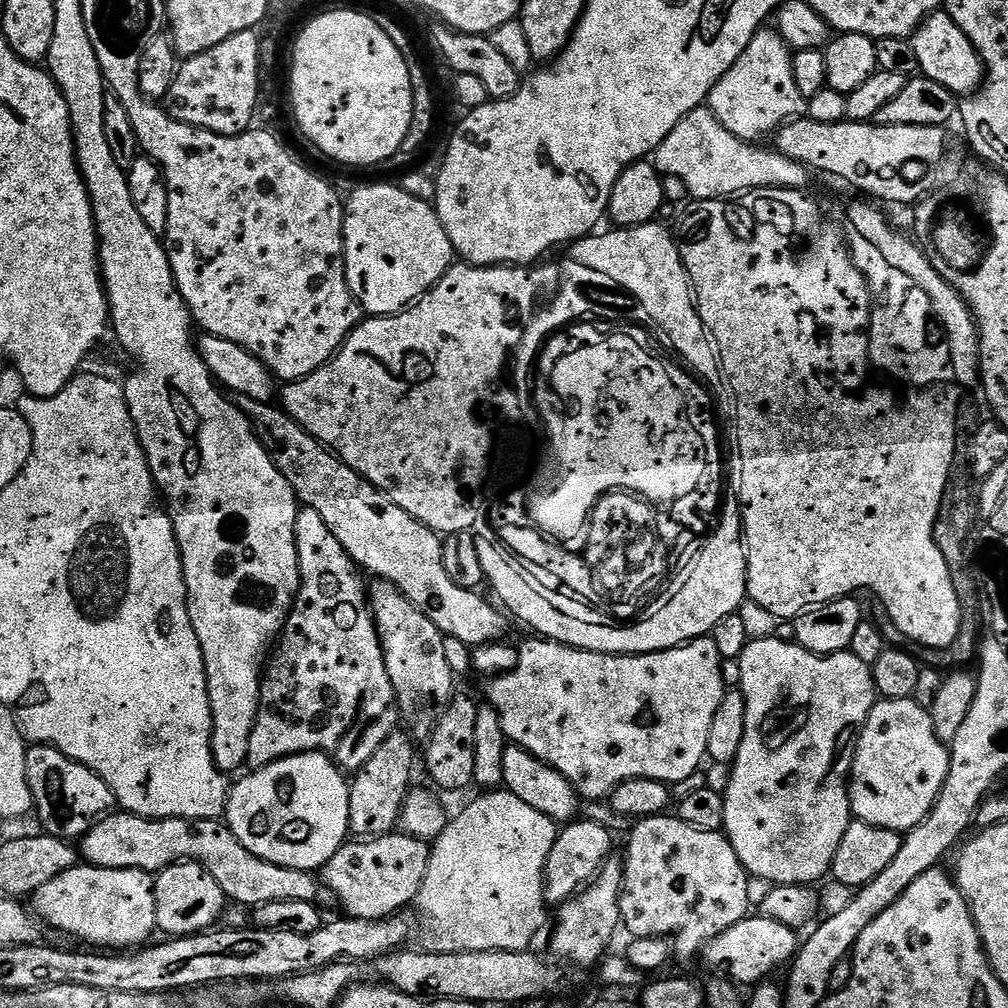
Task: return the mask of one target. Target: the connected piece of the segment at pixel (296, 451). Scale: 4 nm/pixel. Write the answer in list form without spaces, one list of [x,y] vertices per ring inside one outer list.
[[[245,396],[239,397],[238,403],[252,421],[278,470],[295,490],[297,501],[322,514],[322,522],[330,526],[330,534],[338,538],[348,557],[365,573],[373,572],[373,577],[394,585],[440,632],[458,638],[458,642],[466,642],[471,649],[495,644],[507,637],[504,635],[508,632],[509,617],[491,599],[483,600],[479,591],[458,586],[454,578],[450,578],[444,565],[444,545],[437,533],[406,514],[389,496],[359,476],[349,464],[294,422],[283,407]]]

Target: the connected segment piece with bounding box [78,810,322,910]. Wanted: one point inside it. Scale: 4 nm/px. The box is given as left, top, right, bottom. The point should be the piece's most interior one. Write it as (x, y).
(124, 842)

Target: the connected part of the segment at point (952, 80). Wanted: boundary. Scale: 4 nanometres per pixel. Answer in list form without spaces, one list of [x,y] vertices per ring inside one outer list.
[[[947,11],[933,12],[926,17],[920,27],[912,33],[914,54],[918,54],[918,66],[923,79],[938,82],[938,86],[946,86],[946,90],[953,92],[957,98],[967,98],[984,83],[984,63],[974,50],[970,38],[962,34],[962,26],[950,18]]]

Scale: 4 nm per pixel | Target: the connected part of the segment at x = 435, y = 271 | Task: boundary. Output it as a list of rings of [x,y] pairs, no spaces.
[[[395,183],[368,184],[344,205],[344,273],[350,290],[369,317],[396,316],[412,307],[448,272],[454,263],[452,243],[429,201],[419,200]]]

